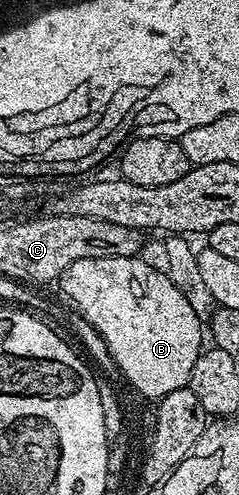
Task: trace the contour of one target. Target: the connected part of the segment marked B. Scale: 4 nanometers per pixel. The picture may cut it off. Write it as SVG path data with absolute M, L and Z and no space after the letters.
M96 257L72 261L72 265L64 269L60 286L65 298L74 301L77 309L84 310L93 323L102 327L104 341L110 342L112 355L118 358L120 366L126 367L127 376L138 389L150 391L155 396L158 391L172 393L189 384L192 365L196 365L204 347L204 323L196 317L192 305L188 305L188 297L172 285L165 270L158 268L157 271L142 257Z

